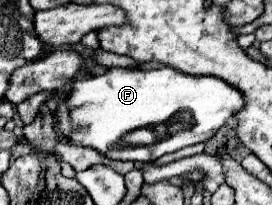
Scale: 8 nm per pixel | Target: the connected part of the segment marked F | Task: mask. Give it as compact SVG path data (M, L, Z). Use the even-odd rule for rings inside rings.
M170 66L156 70L140 68L110 68L102 76L90 76L76 80L70 92L70 98L58 106L60 132L68 136L74 144L92 146L98 152L106 154L112 160L134 160L134 162L154 162L156 158L176 152L184 146L210 140L240 108L244 106L244 94L216 76L192 76ZM138 128L148 128L154 134L154 142L148 146L128 146L122 144L122 138Z

